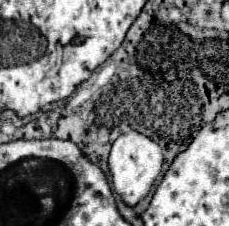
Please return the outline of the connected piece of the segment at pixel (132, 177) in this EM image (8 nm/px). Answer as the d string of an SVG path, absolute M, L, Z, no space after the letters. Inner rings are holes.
M130 131L130 133L120 135L114 141L112 151L108 155L108 167L110 167L110 177L112 177L112 189L122 197L122 201L128 207L136 207L138 201L142 201L150 193L154 181L160 175L162 151L160 151L158 143L154 143L146 135Z

